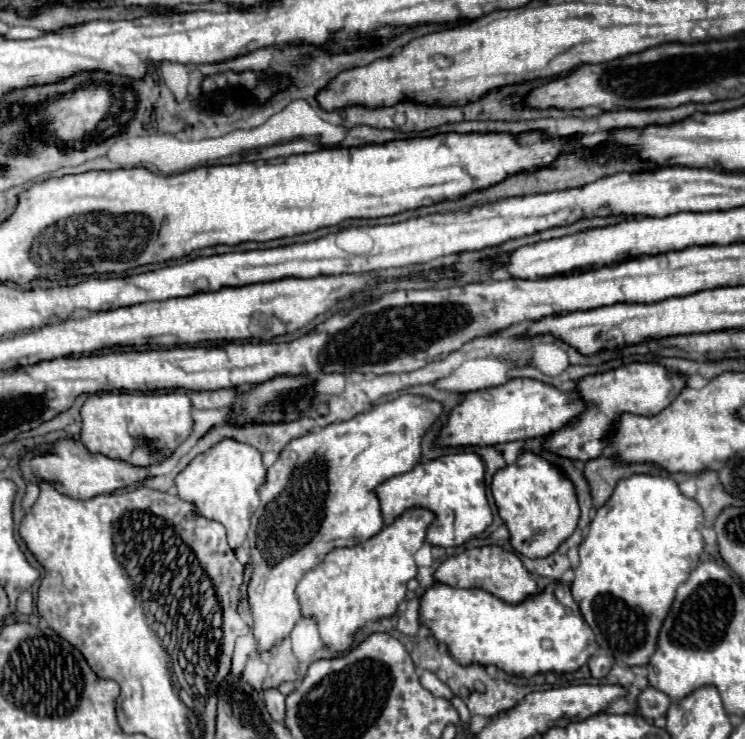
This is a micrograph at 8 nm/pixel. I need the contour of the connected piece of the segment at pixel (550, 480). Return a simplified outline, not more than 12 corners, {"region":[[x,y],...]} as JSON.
{"region":[[532,451],[494,475],[514,551],[536,559],[574,533],[572,481]]}

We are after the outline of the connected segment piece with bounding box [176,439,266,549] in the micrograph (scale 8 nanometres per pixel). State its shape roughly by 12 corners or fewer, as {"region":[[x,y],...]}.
{"region":[[222,439],[178,477],[178,495],[238,549],[266,483],[262,453]]}

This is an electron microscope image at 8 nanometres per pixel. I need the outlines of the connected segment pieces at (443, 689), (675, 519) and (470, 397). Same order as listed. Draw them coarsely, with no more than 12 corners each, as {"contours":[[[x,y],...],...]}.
{"contours":[[[432,671],[420,675],[432,695],[452,699],[450,691]],[[618,481],[572,597],[602,651],[646,665],[696,569],[702,507]],[[536,379],[470,391],[436,445],[552,435],[586,409]]]}

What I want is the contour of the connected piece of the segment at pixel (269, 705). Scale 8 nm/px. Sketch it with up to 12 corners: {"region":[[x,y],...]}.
{"region":[[264,689],[266,709],[272,719],[284,721],[284,695]]}

